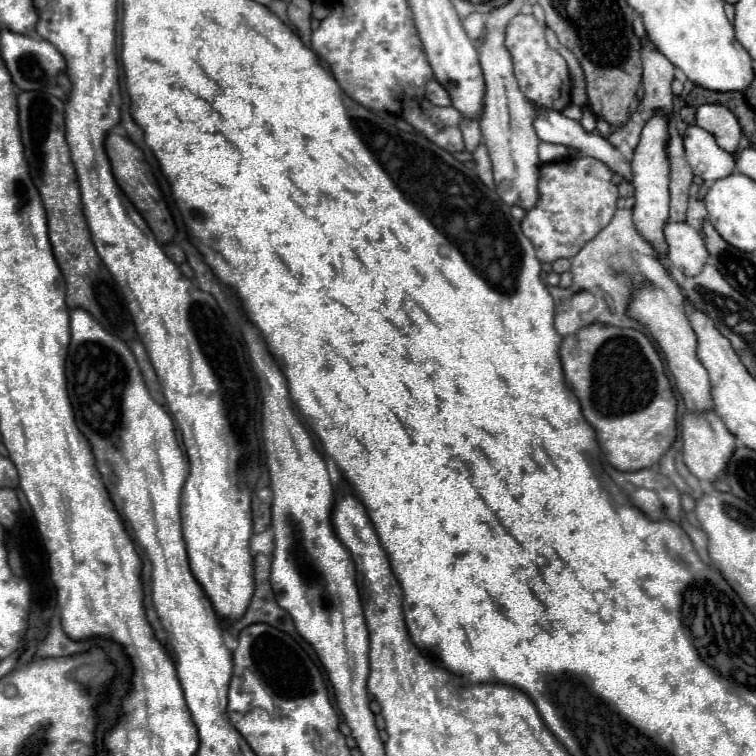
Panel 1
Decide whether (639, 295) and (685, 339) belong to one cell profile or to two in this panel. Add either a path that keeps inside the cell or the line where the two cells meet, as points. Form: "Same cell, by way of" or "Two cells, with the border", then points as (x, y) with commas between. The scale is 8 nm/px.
Same cell, by way of (675, 329)

